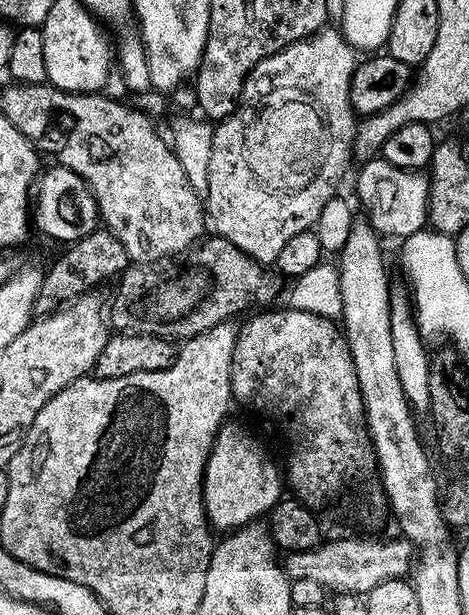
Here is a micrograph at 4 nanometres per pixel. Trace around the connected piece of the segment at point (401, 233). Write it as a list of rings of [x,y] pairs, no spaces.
[[[383,157],[369,158],[361,165],[363,166],[356,177],[356,195],[366,213],[364,215],[368,218],[369,225],[379,236],[392,234],[398,239],[405,239],[427,226],[432,181],[425,176],[425,172],[394,167]]]

